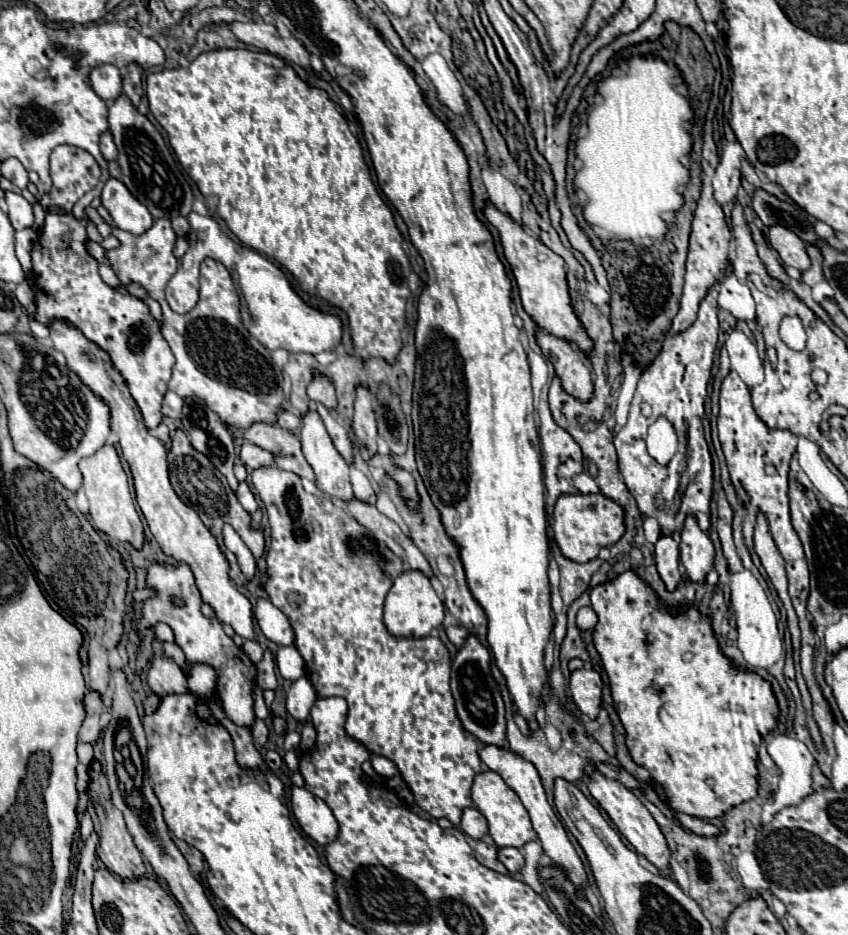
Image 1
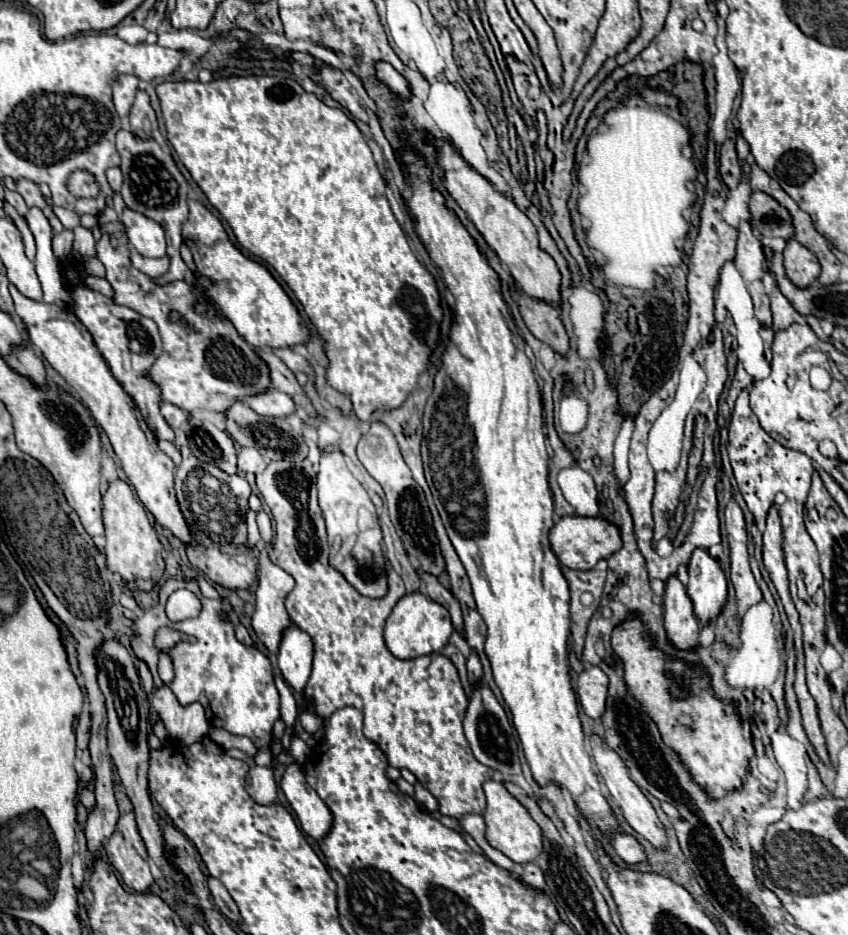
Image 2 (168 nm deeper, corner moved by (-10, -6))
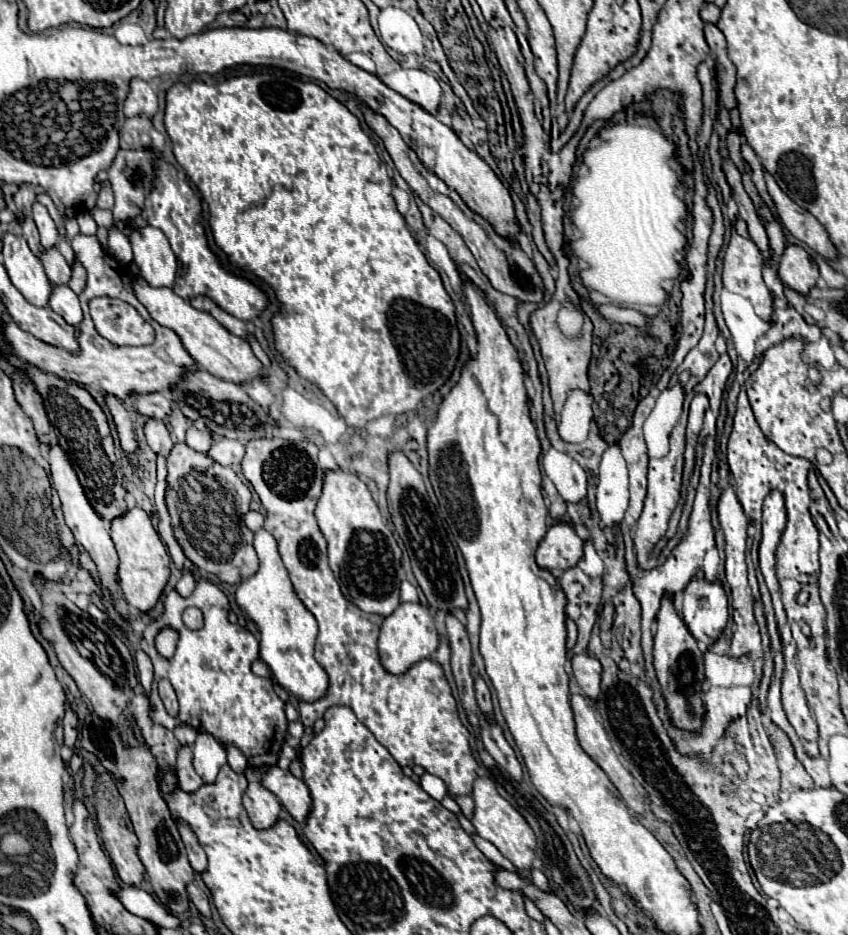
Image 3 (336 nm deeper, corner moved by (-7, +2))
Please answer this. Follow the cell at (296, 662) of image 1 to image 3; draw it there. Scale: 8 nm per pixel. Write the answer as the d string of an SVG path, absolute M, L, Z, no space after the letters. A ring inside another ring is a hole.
M261 528L255 532L253 546L261 566L251 578L243 580L237 586L235 602L259 630L259 658L269 666L271 682L285 688L299 702L321 700L329 688L329 676L313 656L317 620L297 598L287 568L283 566L281 556L277 552L275 538Z

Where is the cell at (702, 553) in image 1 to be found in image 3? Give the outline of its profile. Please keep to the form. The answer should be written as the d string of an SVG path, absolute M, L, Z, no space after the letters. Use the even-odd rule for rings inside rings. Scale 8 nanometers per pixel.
M697 576L685 588L683 622L691 636L705 646L713 646L727 626L727 594L719 580L707 582Z

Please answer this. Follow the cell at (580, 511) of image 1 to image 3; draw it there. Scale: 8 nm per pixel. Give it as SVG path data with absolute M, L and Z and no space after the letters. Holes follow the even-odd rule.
M555 522L539 542L535 560L543 570L567 570L583 556L583 540L565 522Z

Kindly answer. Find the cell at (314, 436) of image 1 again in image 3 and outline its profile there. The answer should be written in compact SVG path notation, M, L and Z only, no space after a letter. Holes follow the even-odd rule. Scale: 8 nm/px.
M327 472L315 516L329 544L329 566L341 592L363 612L387 618L401 604L401 580L397 574L403 554L365 482L353 472Z

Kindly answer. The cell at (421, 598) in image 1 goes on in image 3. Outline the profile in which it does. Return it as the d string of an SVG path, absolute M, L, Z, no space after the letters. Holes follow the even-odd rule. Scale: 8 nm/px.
M399 604L399 608L387 616L383 620L381 632L379 632L379 658L383 668L387 668L387 672L401 676L405 674L413 664L433 656L433 652L439 646L439 634L433 622L433 616L429 612L429 608L421 606L421 604Z

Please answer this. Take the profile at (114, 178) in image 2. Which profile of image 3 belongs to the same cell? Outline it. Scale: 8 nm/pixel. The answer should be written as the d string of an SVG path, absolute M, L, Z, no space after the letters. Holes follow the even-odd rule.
M105 182L105 186L101 188L101 192L97 196L97 206L99 208L105 208L105 210L111 210L113 208L113 192L111 192L109 182Z

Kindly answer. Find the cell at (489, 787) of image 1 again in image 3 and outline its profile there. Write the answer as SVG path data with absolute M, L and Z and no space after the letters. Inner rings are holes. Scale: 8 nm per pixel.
M481 776L475 780L475 786L473 786L473 802L475 802L475 808L473 808L473 818L471 818L471 824L475 828L475 832L489 840L491 844L495 844L499 848L499 852L509 860L513 862L515 868L519 870L531 870L533 868L533 858L535 858L535 834L531 830L531 826L527 824L527 820L505 800L497 794L495 790L495 784L491 784L491 780L487 776Z

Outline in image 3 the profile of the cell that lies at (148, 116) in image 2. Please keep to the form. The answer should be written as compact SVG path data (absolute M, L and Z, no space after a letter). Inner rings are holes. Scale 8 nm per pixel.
M137 116L137 118L127 118L121 132L121 148L123 150L143 150L151 146L149 138L149 128L153 128L151 120L147 116Z

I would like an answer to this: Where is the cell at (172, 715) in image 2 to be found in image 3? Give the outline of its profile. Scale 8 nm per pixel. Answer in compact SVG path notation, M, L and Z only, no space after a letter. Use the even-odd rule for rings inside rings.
M181 746L179 754L177 754L177 778L179 778L179 786L185 792L197 792L203 786L203 782L199 780L199 776L193 770L191 760L193 760L191 748L189 746Z

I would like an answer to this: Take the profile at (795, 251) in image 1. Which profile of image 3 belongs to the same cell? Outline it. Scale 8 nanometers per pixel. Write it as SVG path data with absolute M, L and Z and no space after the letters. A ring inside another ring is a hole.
M787 244L785 252L781 256L779 268L777 268L777 276L791 290L795 290L799 294L807 294L817 284L819 270L813 264L807 250L803 250L801 246L795 246L795 244Z

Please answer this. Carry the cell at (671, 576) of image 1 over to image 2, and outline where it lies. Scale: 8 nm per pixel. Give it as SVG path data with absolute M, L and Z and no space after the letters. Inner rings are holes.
M670 576L670 580L666 580L664 628L668 640L676 648L688 650L700 642L700 626L694 616L694 606L690 604L686 586L678 576Z

